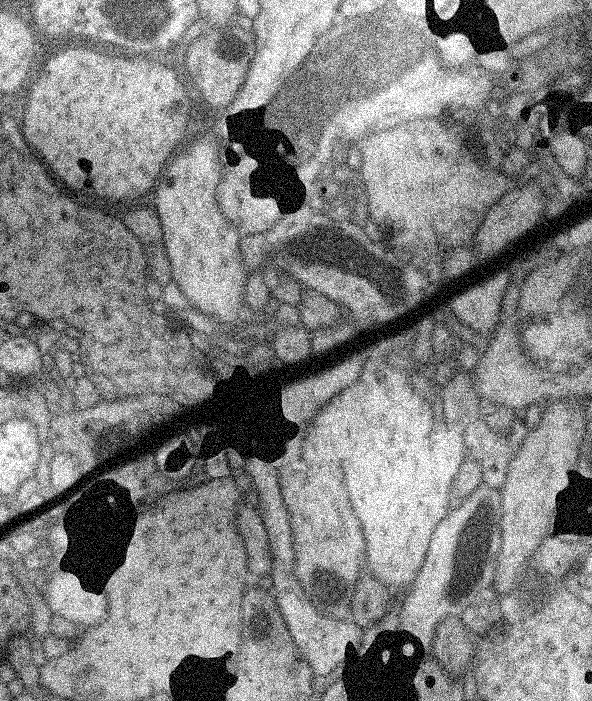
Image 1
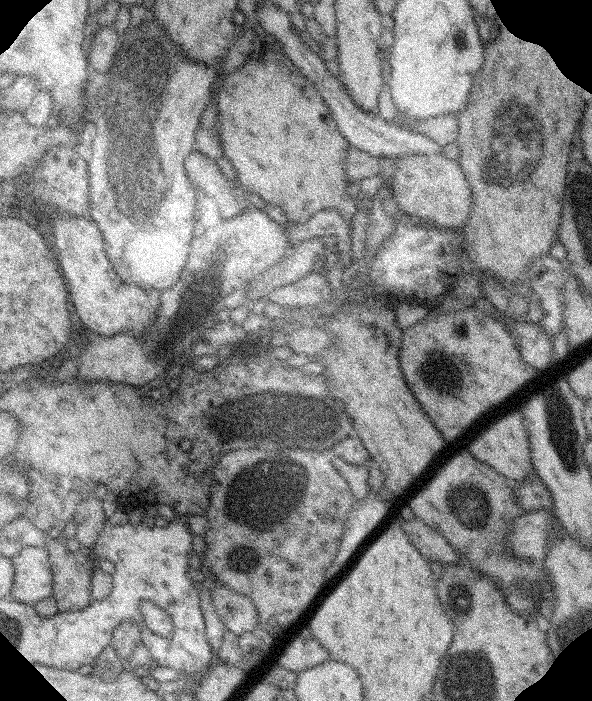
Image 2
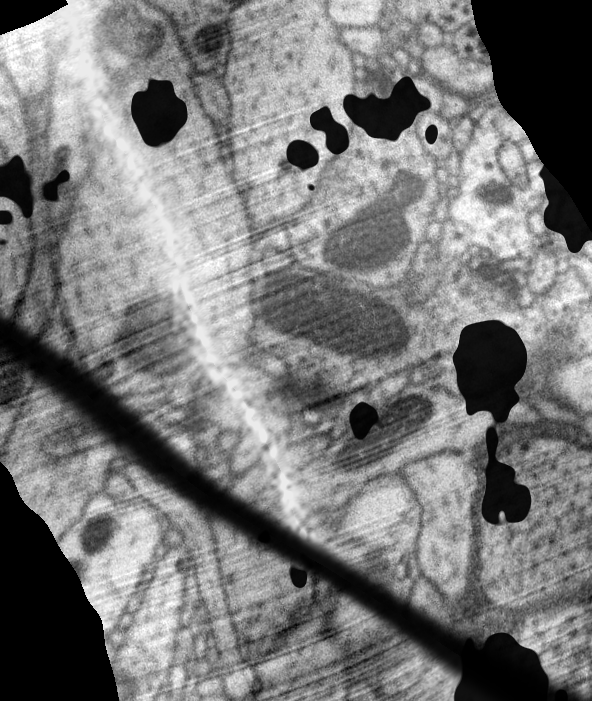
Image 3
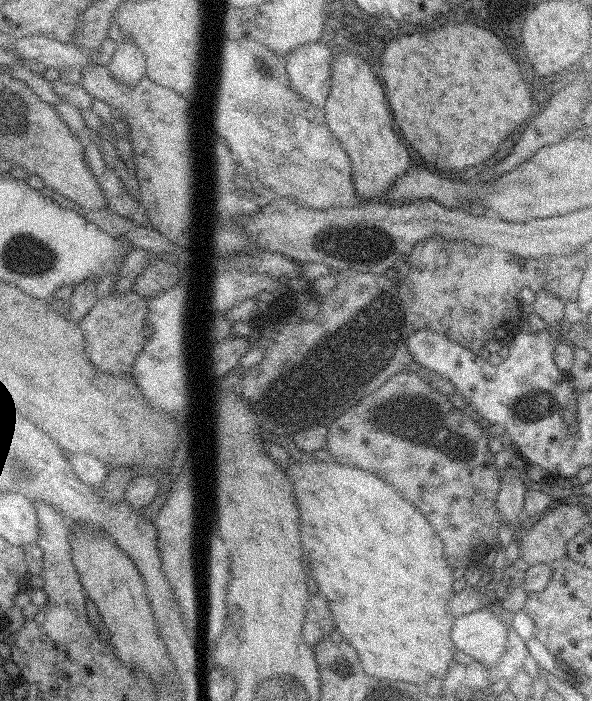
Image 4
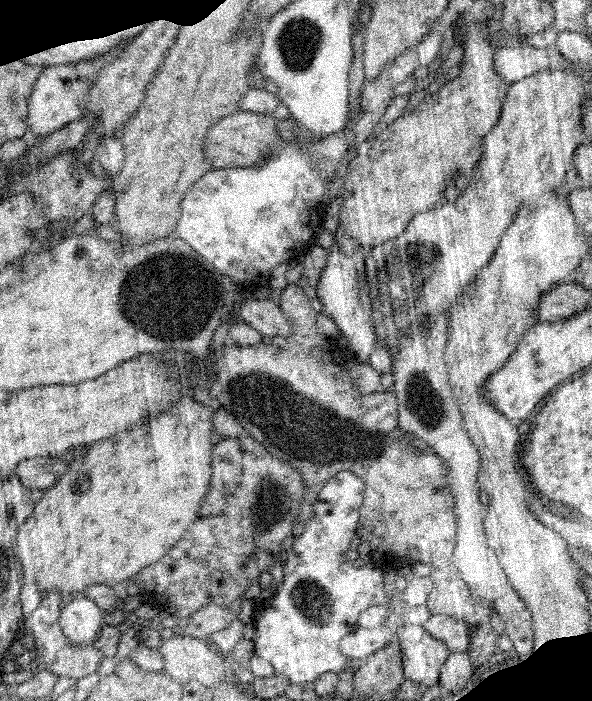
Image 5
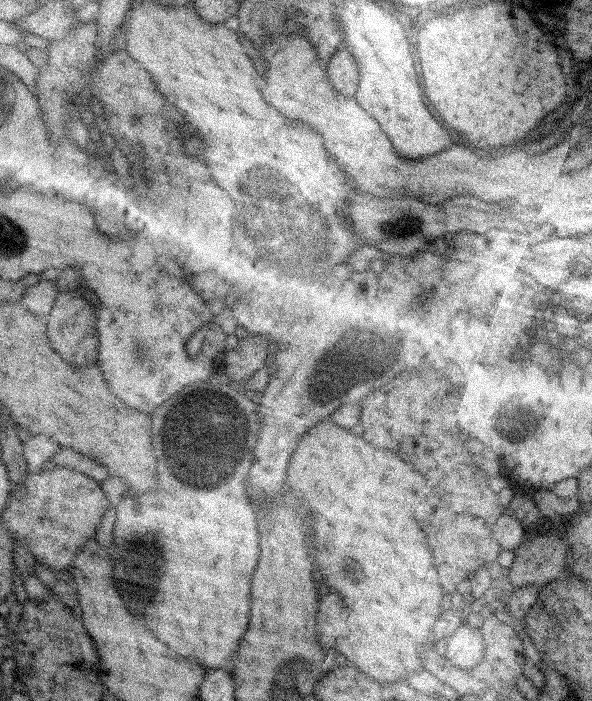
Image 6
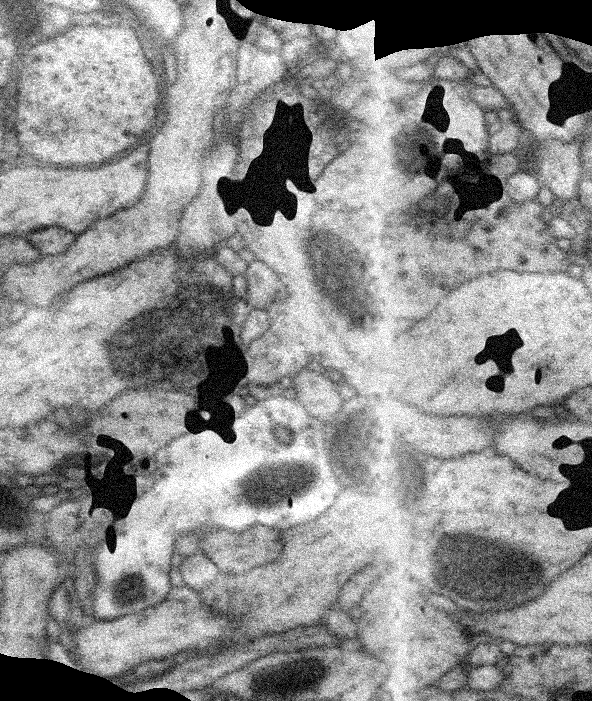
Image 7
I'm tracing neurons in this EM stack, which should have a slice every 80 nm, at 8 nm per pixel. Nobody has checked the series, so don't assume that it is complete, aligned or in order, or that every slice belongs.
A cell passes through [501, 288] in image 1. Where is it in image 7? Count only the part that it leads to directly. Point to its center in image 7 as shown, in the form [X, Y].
[234, 553]

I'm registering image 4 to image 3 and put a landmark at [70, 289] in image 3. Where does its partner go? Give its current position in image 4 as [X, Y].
[173, 529]

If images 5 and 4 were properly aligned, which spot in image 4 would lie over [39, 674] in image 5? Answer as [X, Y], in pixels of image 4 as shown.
[512, 691]

